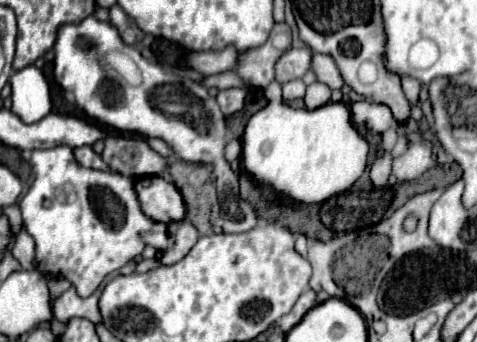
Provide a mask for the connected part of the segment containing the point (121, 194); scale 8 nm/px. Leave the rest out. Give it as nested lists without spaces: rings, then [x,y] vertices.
[[[70,146],[32,150],[30,164],[32,182],[28,192],[20,198],[18,206],[22,210],[24,228],[36,242],[36,268],[44,276],[48,272],[50,276],[62,276],[70,280],[78,296],[90,296],[110,272],[122,268],[126,262],[142,254],[146,244],[140,240],[140,232],[148,232],[154,222],[140,210],[140,202],[136,200],[136,192],[132,188],[134,180],[128,180],[120,174],[80,166]]]

